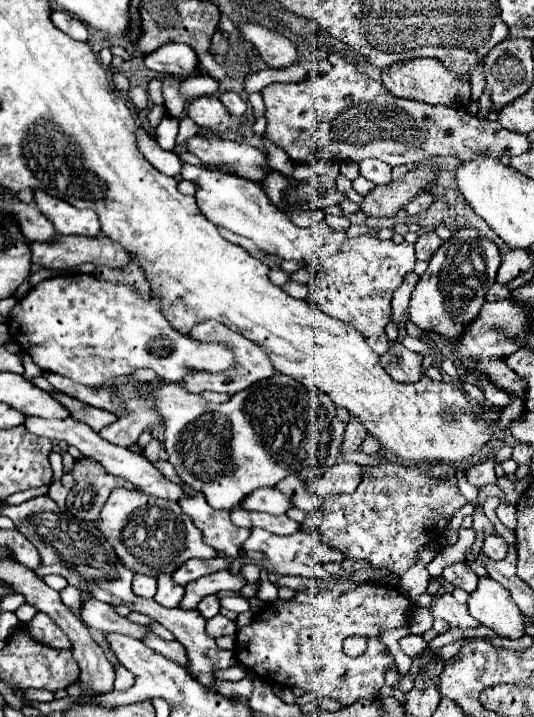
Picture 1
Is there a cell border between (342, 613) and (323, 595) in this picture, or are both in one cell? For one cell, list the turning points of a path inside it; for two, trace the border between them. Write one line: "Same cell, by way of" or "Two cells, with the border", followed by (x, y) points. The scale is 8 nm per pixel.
Same cell, by way of (333, 606)

